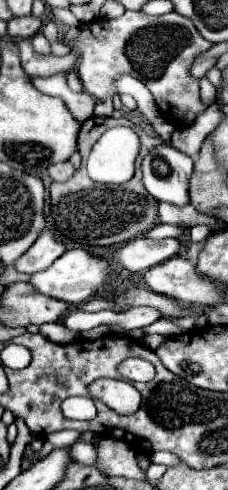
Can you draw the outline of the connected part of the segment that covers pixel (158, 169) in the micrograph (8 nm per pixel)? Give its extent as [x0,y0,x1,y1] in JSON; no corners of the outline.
[142,143,192,205]

